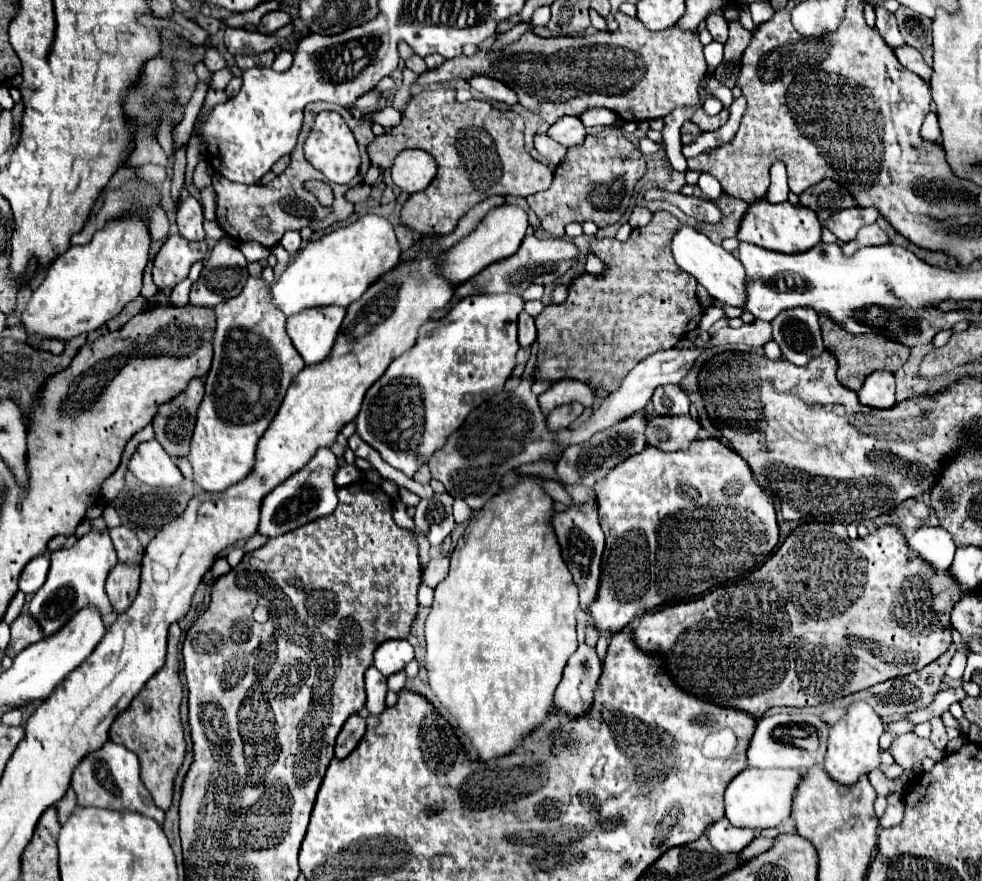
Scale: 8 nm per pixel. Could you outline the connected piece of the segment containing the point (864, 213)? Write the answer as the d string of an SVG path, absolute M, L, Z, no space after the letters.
M848 208L842 212L836 212L826 220L826 228L838 236L842 242L850 242L856 238L856 232L866 226L874 224L878 218L876 208Z

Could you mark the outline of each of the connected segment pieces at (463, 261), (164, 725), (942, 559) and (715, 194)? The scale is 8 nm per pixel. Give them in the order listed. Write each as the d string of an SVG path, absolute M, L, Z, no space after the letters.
M504 204L504 206L490 210L462 242L458 242L446 254L442 254L442 262L440 262L442 274L450 276L450 280L454 280L454 284L466 282L468 278L478 274L482 268L490 266L494 260L504 260L504 258L512 256L518 250L518 246L522 244L526 228L528 228L528 218L522 208Z
M172 624L168 630L168 654L164 666L146 682L140 694L132 700L130 708L120 712L110 726L110 740L130 748L142 766L142 780L146 788L152 792L152 798L158 808L168 810L172 802L172 784L174 776L182 764L186 742L180 726L180 700L182 700L182 686L178 678L178 640L180 640L180 626Z
M916 528L908 538L910 548L932 568L936 574L942 574L950 568L954 558L954 542L946 530L940 528Z
M702 174L700 180L698 180L698 186L700 186L700 190L708 196L708 200L712 200L712 202L718 200L720 194L722 194L722 186L720 186L720 182L718 182L714 176Z

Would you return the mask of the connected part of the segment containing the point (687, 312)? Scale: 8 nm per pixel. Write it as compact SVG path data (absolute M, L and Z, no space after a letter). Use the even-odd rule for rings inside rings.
M654 212L650 224L644 228L634 228L626 242L616 238L592 238L590 250L604 262L604 274L578 274L568 286L568 300L558 306L546 306L536 316L536 382L542 380L554 384L558 380L572 378L588 384L592 392L610 394L638 362L658 350L674 348L682 336L698 326L702 314L696 300L698 283L694 277L678 268L670 252L670 236L678 224L680 220L672 214Z

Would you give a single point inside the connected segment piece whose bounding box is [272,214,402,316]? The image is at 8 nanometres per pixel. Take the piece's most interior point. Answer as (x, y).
(336, 270)

